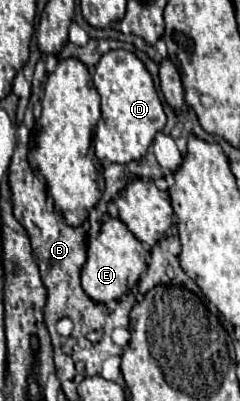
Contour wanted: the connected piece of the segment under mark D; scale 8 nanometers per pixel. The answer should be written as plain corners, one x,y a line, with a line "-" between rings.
113,49
105,53
97,63
93,81
101,95
101,121
97,123
93,139
95,155
99,157
99,161
111,161
121,165
129,161
139,161
167,121
151,73
135,53
125,49

